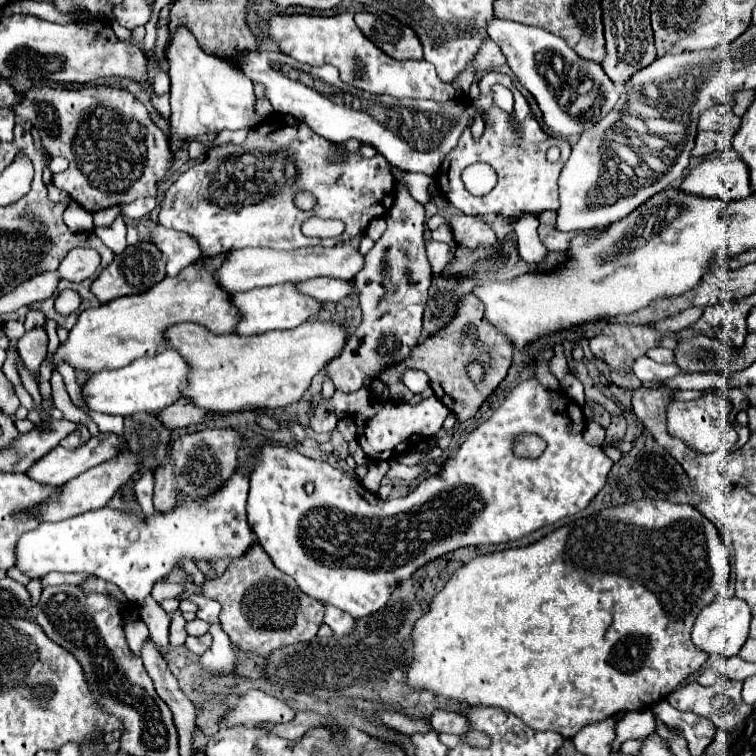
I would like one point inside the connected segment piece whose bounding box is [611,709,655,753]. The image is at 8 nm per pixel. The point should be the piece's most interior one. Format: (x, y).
(637, 724)

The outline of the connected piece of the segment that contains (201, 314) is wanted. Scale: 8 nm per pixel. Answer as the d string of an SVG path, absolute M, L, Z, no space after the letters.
M217 255L213 259L201 259L185 267L177 277L165 277L159 285L147 289L139 295L119 297L95 309L87 309L79 313L75 327L69 331L67 341L59 343L57 351L51 357L51 367L57 369L57 363L69 363L75 371L99 373L103 369L117 369L125 367L127 363L155 355L167 349L163 339L163 331L169 325L193 321L215 335L231 333L237 323L235 307L229 303L227 293L211 279L213 271L223 263L225 255Z

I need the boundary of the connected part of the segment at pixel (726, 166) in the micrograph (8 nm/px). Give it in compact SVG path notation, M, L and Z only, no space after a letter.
M717 157L703 161L691 169L679 187L691 195L705 195L711 199L727 201L743 199L751 193L749 171L739 157Z

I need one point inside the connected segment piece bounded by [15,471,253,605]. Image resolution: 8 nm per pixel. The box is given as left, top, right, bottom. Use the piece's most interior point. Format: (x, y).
(132, 553)

